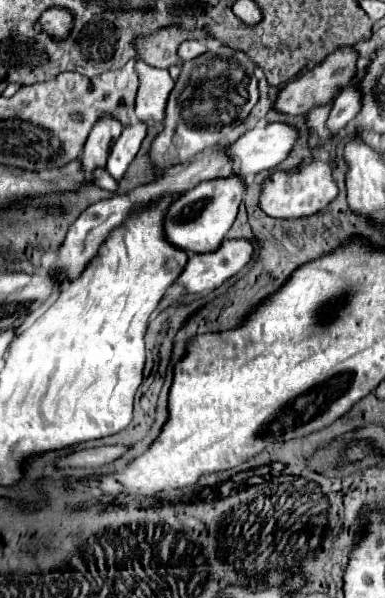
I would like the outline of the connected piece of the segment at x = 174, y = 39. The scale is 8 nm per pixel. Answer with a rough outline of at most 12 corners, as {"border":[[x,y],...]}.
{"border":[[180,27],[138,37],[142,59],[156,69],[182,65],[178,45],[206,33]]}

